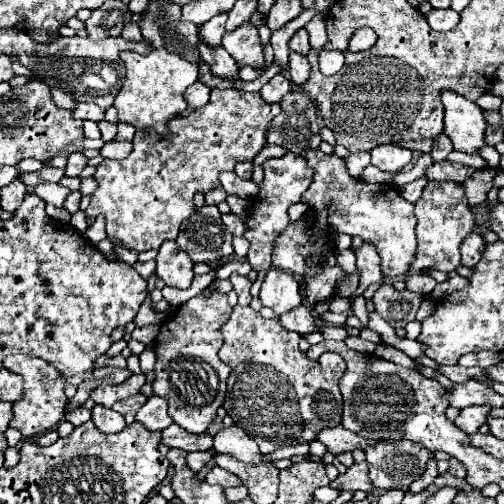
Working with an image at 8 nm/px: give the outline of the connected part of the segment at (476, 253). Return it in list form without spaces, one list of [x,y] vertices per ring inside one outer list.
[[[476,232],[468,234],[464,238],[464,244],[460,246],[462,264],[464,266],[476,266],[480,256],[482,256],[482,252],[484,252],[484,246],[486,246],[486,242],[484,242],[484,238],[480,234],[476,234]]]

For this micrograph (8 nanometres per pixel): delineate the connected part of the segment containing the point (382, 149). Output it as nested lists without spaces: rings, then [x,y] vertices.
[[[398,144],[376,146],[370,154],[372,154],[372,164],[386,172],[398,172],[404,164],[412,160],[412,150],[402,148]]]

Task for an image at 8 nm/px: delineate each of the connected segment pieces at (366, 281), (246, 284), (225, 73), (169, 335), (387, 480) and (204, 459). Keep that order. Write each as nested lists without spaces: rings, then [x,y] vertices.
[[[364,242],[362,248],[356,250],[356,266],[358,266],[358,274],[360,274],[360,286],[349,298],[350,302],[356,297],[362,296],[364,290],[372,282],[382,282],[384,280],[384,274],[380,270],[380,256],[378,256],[376,248],[372,248],[372,244]]]
[[[234,272],[234,274],[230,276],[230,282],[232,282],[232,286],[234,286],[236,294],[238,294],[238,304],[240,304],[240,306],[248,306],[250,300],[252,300],[252,296],[250,296],[250,286],[252,286],[250,278],[240,276],[240,274]]]
[[[198,42],[198,50],[200,50],[200,56],[204,62],[208,62],[210,70],[214,76],[222,78],[222,80],[232,80],[232,82],[240,82],[240,68],[236,64],[236,60],[224,50],[224,48],[218,48],[216,52],[212,52],[210,48],[204,48],[204,44]]]
[[[202,290],[198,296],[190,298],[186,304],[182,304],[180,308],[176,308],[174,318],[168,320],[162,328],[166,328],[166,334],[162,336],[162,340],[158,340],[154,344],[154,352],[156,352],[156,366],[154,366],[154,394],[162,396],[168,402],[168,410],[170,410],[170,418],[180,424],[182,428],[186,428],[188,432],[206,432],[206,428],[210,426],[210,422],[216,418],[216,410],[222,406],[224,402],[224,394],[226,394],[226,378],[230,374],[230,368],[218,358],[218,350],[222,348],[222,334],[220,334],[220,326],[224,324],[224,320],[228,320],[232,308],[226,300],[224,292],[218,290],[210,290],[210,296],[204,296],[206,290]]]
[[[380,440],[364,452],[370,466],[370,478],[376,488],[400,488],[404,492],[424,472],[426,462],[432,458],[430,450],[408,440]]]
[[[196,450],[196,452],[190,452],[190,454],[186,456],[188,466],[194,468],[196,472],[202,470],[206,464],[210,464],[214,458],[216,458],[216,452],[214,452],[214,450],[204,450],[204,452],[202,452],[202,450]]]

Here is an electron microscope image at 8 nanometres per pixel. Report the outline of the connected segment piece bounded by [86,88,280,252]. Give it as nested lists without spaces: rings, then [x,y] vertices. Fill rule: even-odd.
[[[214,88],[212,96],[206,106],[194,110],[192,114],[180,116],[172,122],[172,132],[160,140],[156,132],[136,132],[134,134],[134,150],[124,160],[104,160],[96,166],[94,180],[98,182],[96,192],[92,194],[90,206],[86,208],[88,218],[104,216],[106,220],[106,232],[108,238],[114,244],[120,244],[134,252],[144,250],[158,250],[162,242],[174,240],[178,236],[178,228],[182,220],[196,214],[194,194],[206,194],[220,186],[220,172],[222,170],[234,170],[238,162],[252,160],[260,152],[260,148],[266,144],[268,124],[274,116],[280,114],[280,104],[268,104],[264,102],[258,92],[248,94],[240,90],[220,90]]]

